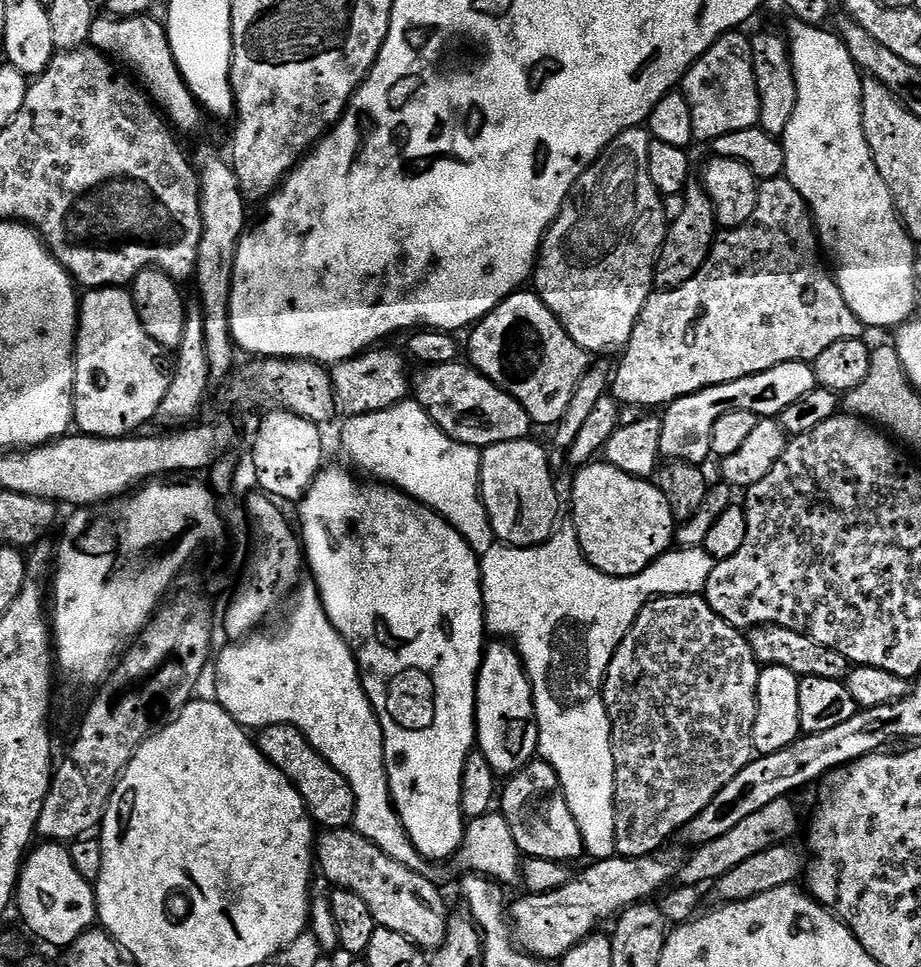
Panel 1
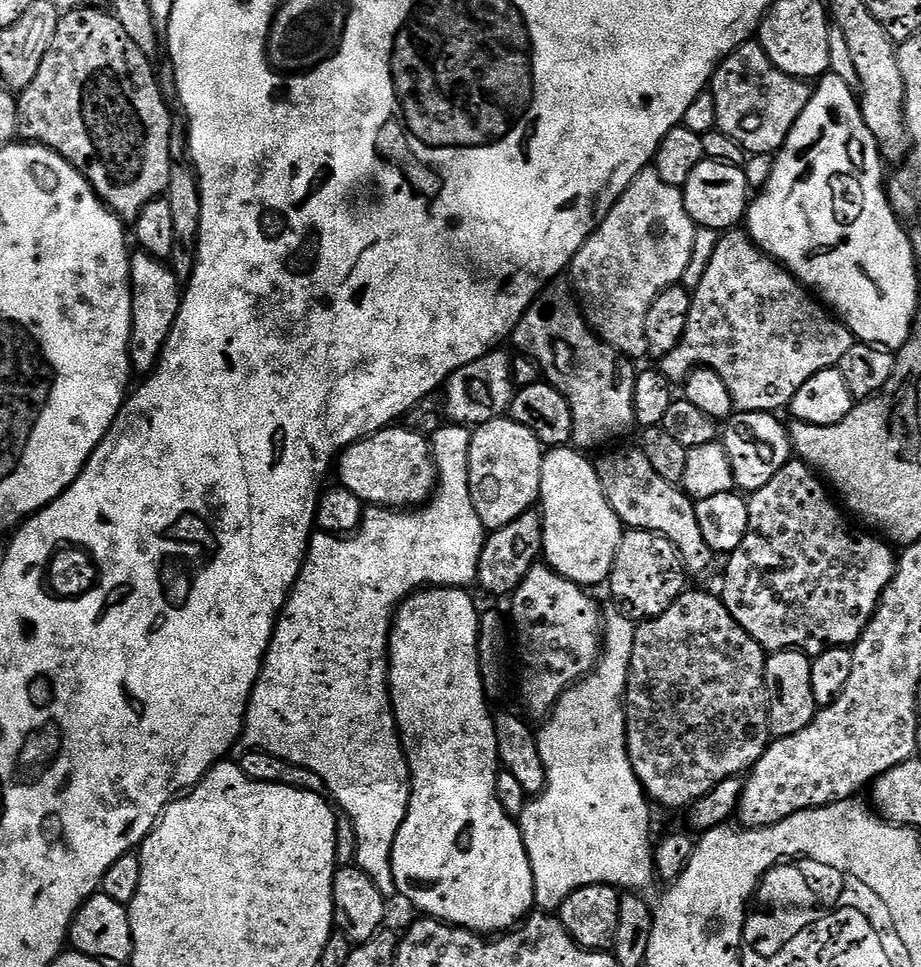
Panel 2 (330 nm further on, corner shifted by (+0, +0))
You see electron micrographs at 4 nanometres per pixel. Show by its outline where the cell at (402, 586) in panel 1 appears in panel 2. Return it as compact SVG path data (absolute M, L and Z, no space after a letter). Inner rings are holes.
M426 587L421 588L407 596L402 601L400 607L396 610L396 615L392 617L392 632L388 636L388 686L392 694L392 710L396 713L396 726L400 733L400 742L404 745L404 757L408 760L408 775L412 778L412 793L410 794L410 802L408 803L408 813L402 822L402 826L398 830L398 838L394 838L394 850L392 851L392 869L394 870L394 882L396 883L396 891L402 897L405 896L410 903L416 908L421 908L423 915L428 918L435 918L444 921L446 924L454 924L458 928L469 928L471 932L479 932L481 934L503 934L516 927L525 916L533 911L536 903L536 895L534 894L534 874L530 870L530 858L526 854L526 846L524 839L520 833L519 823L513 817L506 814L506 810L502 810L502 802L498 802L496 797L496 773L501 771L500 755L498 754L498 738L496 737L496 722L493 713L488 713L488 700L486 689L484 687L484 679L480 673L480 618L481 613L476 612L476 604L472 601L471 591L465 590L463 587Z

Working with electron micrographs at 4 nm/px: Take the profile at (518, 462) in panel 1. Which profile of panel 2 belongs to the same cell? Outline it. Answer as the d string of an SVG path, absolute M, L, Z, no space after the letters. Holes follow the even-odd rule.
M510 418L491 420L472 432L468 477L470 498L485 529L510 526L514 518L533 511L540 499L545 445L533 432Z

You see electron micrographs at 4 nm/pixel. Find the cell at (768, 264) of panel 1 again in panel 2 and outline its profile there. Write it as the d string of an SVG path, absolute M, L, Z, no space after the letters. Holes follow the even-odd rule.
M729 230L719 237L714 252L710 257L709 265L706 266L706 272L702 275L702 280L692 292L692 305L690 306L690 318L686 318L686 334L682 334L682 340L670 350L670 354L659 357L658 367L666 378L673 382L683 382L688 379L688 375L696 368L709 368L726 382L726 390L730 390L732 407L738 412L771 412L779 413L779 408L787 409L792 403L794 394L802 390L803 384L814 374L818 374L827 368L835 368L842 362L846 350L854 343L854 337L850 329L846 327L844 321L837 318L815 295L810 294L809 289L805 288L784 265L779 264L777 260L766 255L765 252L753 242L751 236L744 230Z

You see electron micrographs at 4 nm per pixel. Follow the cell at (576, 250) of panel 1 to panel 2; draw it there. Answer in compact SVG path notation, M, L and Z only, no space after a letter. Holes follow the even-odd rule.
M649 166L643 168L634 178L634 182L630 182L630 186L622 194L622 198L618 198L618 202L614 202L614 206L610 210L610 214L606 214L606 218L594 230L594 234L589 236L588 241L578 250L578 254L574 254L570 265L570 283L573 292L576 293L576 299L579 303L580 310L584 314L584 321L588 323L589 328L604 341L609 344L615 352L621 356L629 358L642 358L648 356L648 347L646 346L646 314L650 310L650 302L654 302L654 298L658 298L658 294L662 294L667 288L677 287L681 283L686 266L690 263L691 251L694 250L694 238L697 231L696 223L690 218L690 214L686 214L686 202L681 189L670 186L670 182L662 182L662 178L658 178L655 167Z

